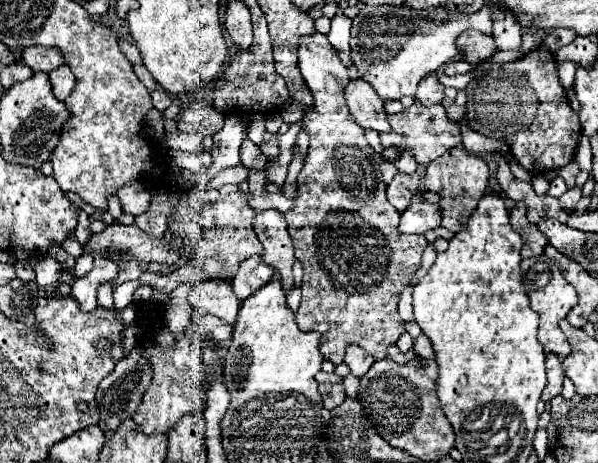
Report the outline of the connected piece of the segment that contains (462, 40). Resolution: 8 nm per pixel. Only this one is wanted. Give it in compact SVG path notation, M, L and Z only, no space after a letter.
M464 31L458 37L458 45L464 49L464 59L472 65L478 65L478 61L488 59L496 51L494 39L480 31Z

